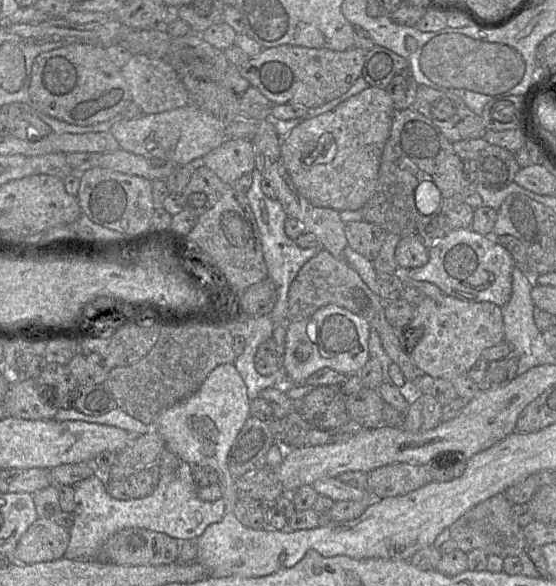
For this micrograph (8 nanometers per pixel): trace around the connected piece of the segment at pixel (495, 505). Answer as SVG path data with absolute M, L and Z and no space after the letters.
M504 493L479 503L449 527L450 538L457 543L458 549L465 553L479 549L487 555L496 555L502 559L519 556L527 544L523 528L512 518L512 506Z

